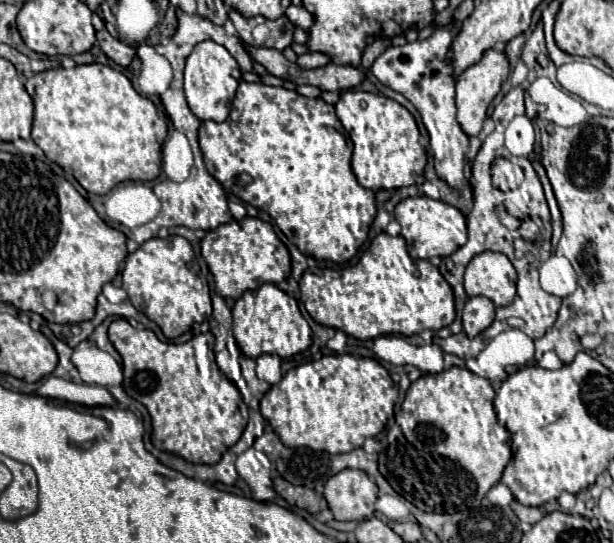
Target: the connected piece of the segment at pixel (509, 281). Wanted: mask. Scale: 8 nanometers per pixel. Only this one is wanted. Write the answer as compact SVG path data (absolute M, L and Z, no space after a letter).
M484 251L476 255L464 273L468 297L488 297L496 307L508 305L516 297L516 269L504 253Z

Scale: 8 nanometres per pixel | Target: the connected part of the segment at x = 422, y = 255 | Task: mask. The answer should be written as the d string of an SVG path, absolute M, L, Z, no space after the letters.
M408 197L400 201L394 209L394 217L402 227L402 237L406 239L408 253L412 259L432 259L432 257L446 257L454 253L458 247L466 243L466 217L454 205L444 201L436 201L430 197Z

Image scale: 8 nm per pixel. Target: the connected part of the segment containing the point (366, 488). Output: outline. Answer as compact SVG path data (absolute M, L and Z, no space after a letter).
M344 469L326 481L324 497L336 521L362 521L374 515L378 485L360 469Z

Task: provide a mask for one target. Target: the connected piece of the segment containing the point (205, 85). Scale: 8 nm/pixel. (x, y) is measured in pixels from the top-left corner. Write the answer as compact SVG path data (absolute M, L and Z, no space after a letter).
M202 41L194 47L190 57L186 59L186 69L184 69L184 91L188 105L192 113L200 121L226 121L230 115L232 99L240 83L240 69L236 59L228 53L226 47L214 43L214 41Z

